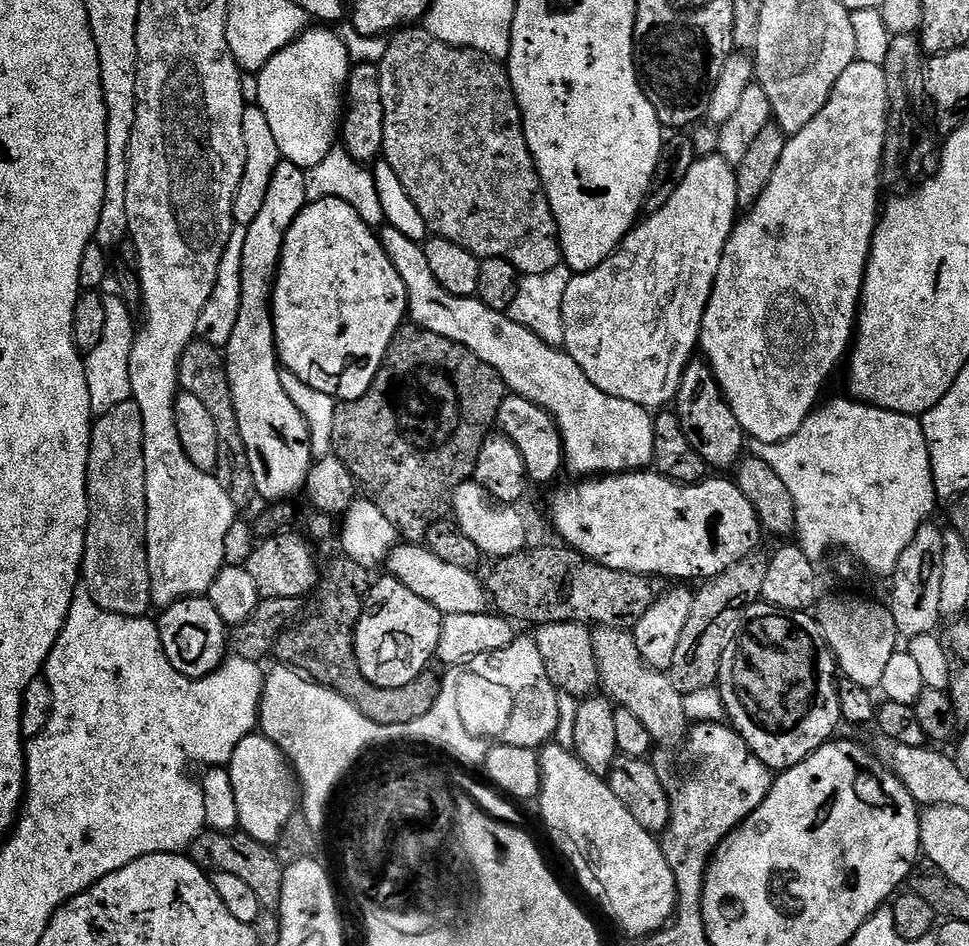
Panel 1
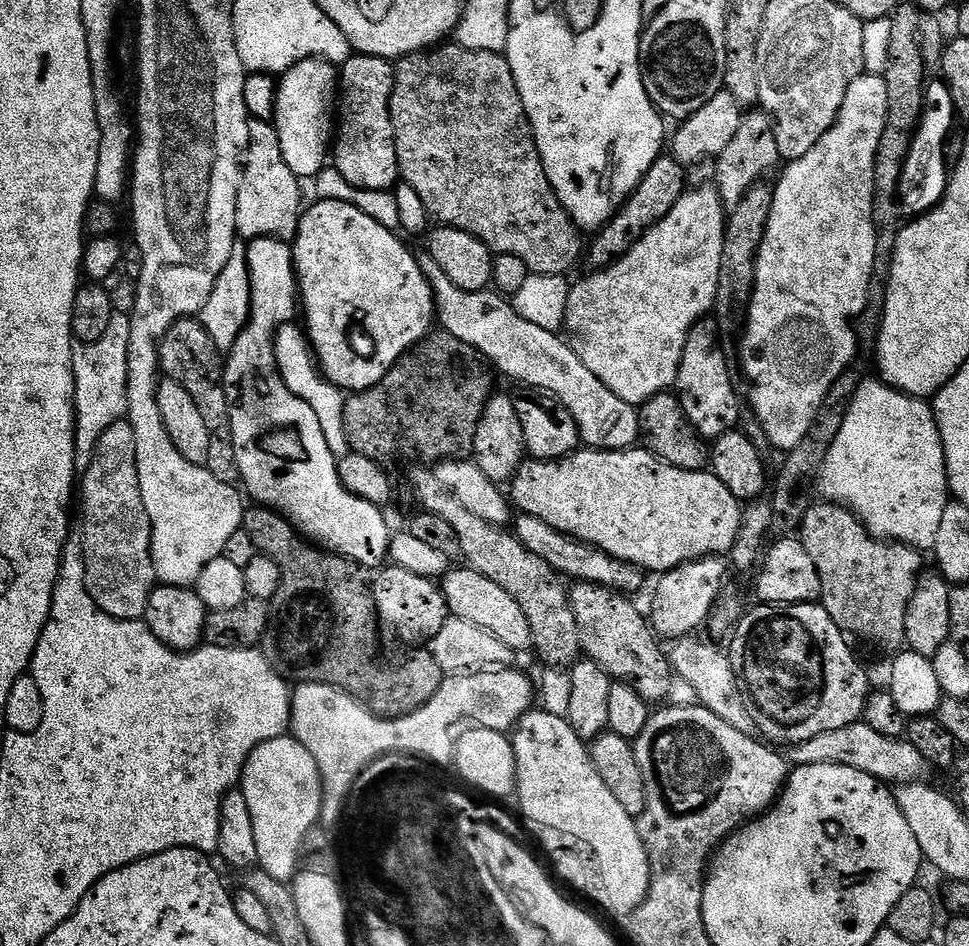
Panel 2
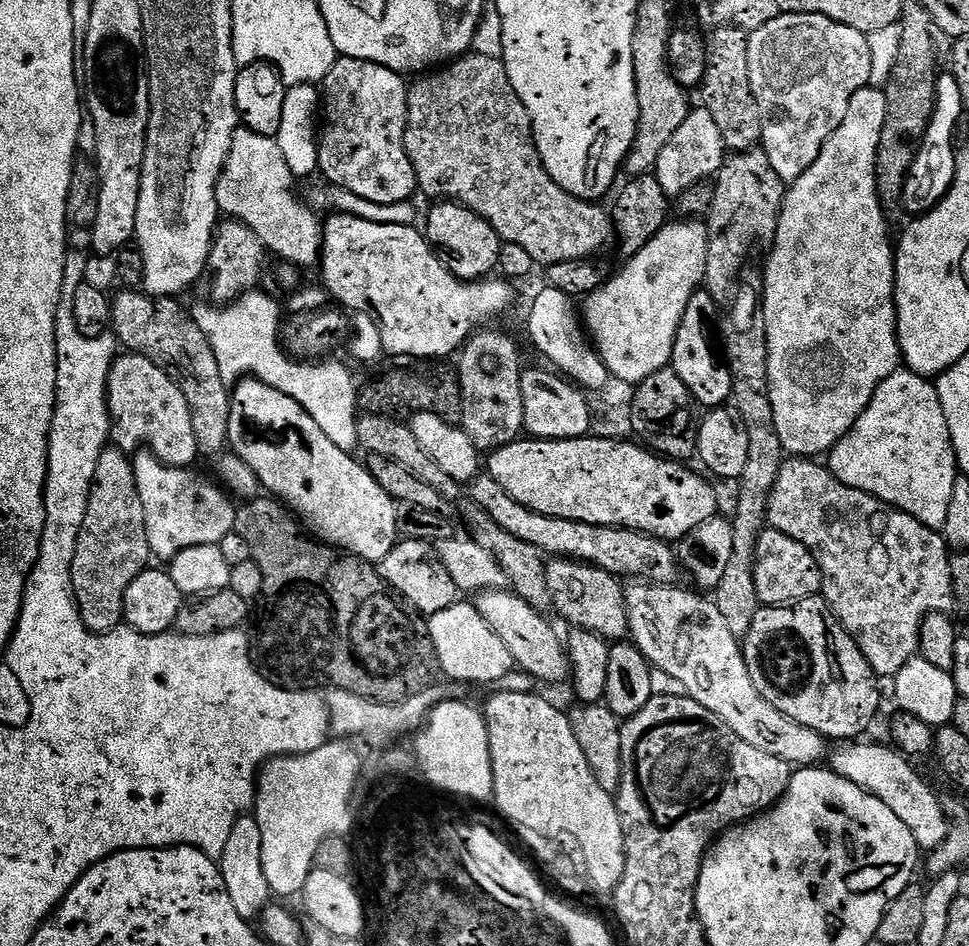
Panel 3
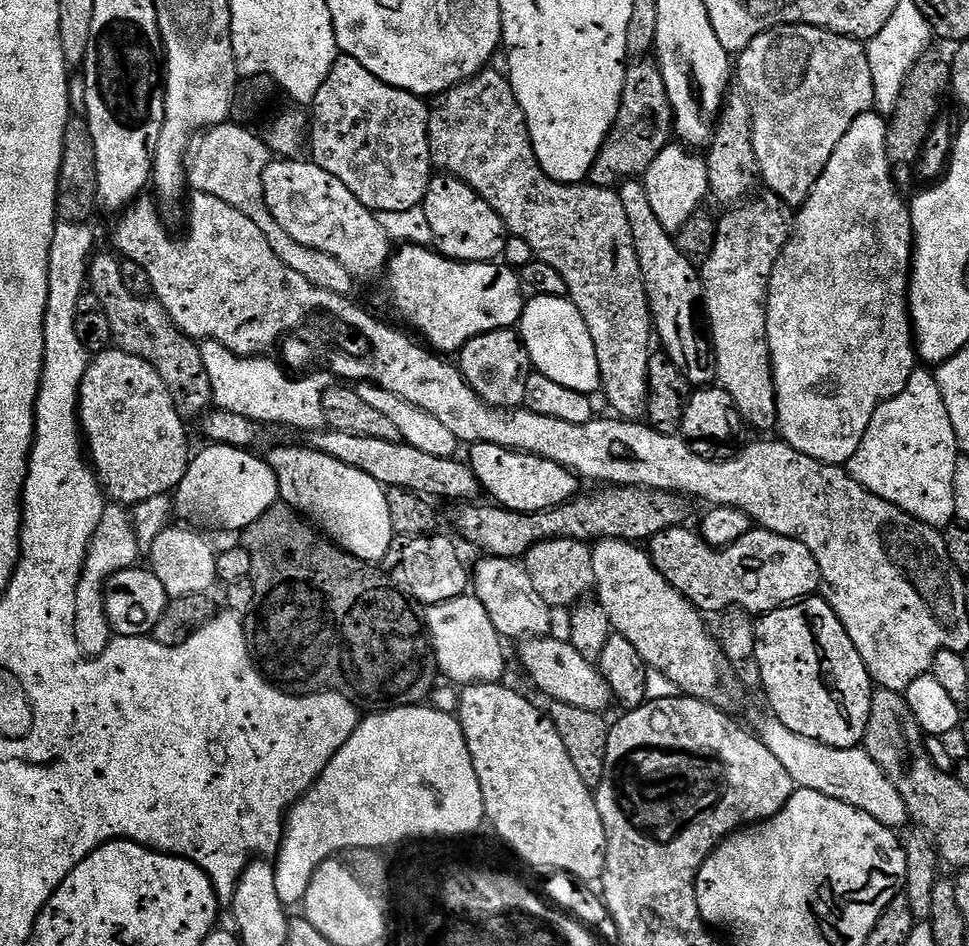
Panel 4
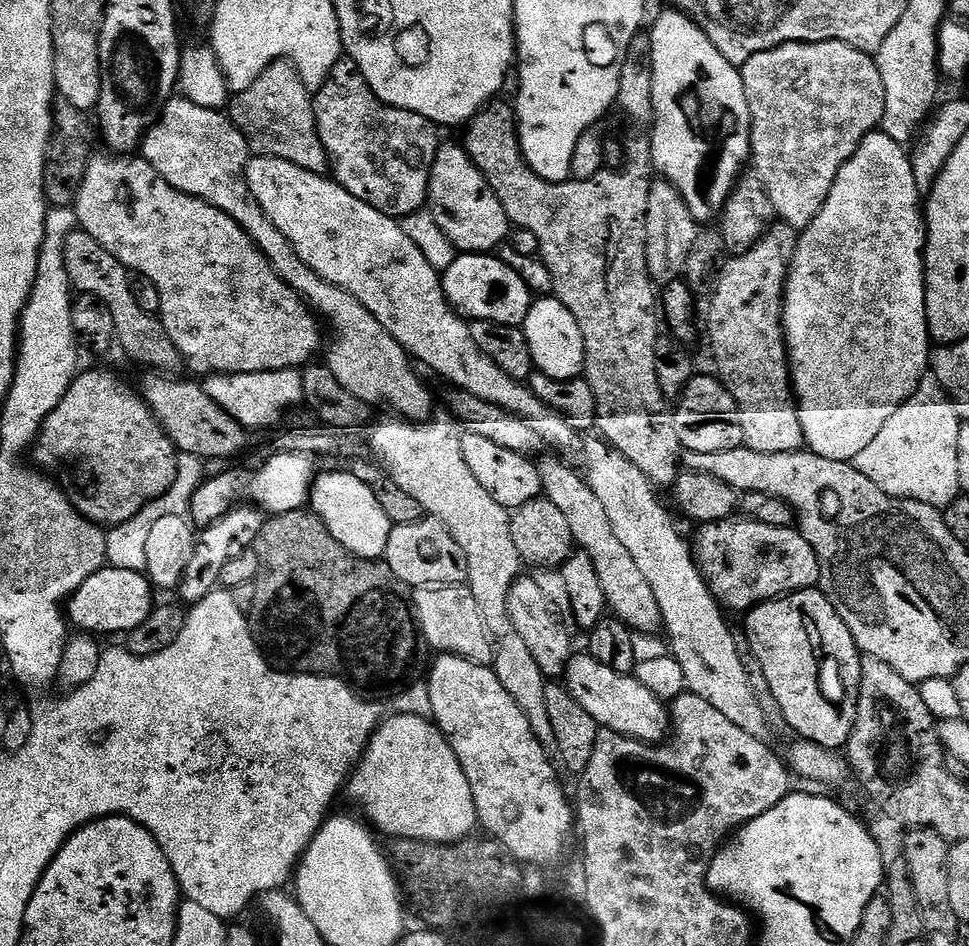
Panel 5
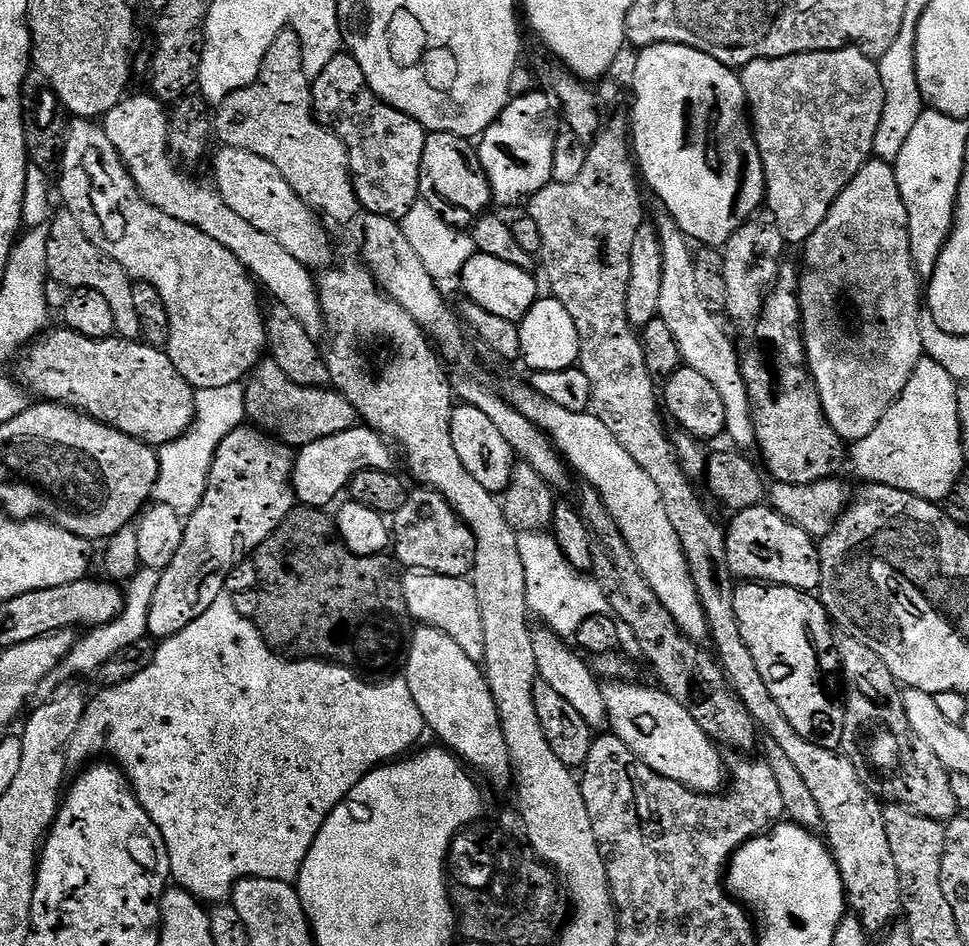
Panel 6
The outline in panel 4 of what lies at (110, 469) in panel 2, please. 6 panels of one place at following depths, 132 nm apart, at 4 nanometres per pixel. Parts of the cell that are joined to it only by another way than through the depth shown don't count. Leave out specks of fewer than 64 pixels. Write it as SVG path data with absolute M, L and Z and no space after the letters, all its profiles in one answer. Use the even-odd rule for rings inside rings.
M115 502L109 503L102 514L102 522L98 522L98 530L94 530L88 553L84 559L84 569L76 587L76 614L74 630L78 638L78 646L84 655L91 658L100 656L106 646L114 639L112 623L106 612L104 589L108 587L108 579L122 570L133 567L142 551L137 525L127 507Z

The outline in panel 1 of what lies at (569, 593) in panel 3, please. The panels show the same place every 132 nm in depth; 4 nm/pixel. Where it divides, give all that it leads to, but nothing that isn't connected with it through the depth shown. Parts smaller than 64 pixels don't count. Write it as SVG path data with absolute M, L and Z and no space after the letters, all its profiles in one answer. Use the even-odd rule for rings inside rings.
M596 628L592 632L594 654L600 670L603 695L623 706L650 730L653 741L660 746L672 746L687 733L690 721L684 709L684 696L661 669L651 668L642 658L636 637L623 628Z

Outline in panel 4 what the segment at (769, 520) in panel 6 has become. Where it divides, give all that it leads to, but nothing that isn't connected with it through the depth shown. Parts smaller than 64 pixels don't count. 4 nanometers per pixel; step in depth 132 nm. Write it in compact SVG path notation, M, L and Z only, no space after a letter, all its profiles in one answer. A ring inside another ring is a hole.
M681 526L662 530L650 539L650 555L654 566L681 592L694 601L701 613L723 614L729 608L743 608L753 614L772 612L786 604L795 604L821 591L820 567L794 538L768 532L756 526L742 538L725 548L713 548L699 531Z

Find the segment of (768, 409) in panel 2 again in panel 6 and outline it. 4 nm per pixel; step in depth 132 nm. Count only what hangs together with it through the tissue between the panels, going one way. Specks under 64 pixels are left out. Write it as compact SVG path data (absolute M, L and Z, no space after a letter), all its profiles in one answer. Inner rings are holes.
M873 158L858 170L856 177L842 190L842 194L830 206L830 214L826 214L826 222L810 234L810 238L802 245L804 251L804 268L802 264L802 275L800 277L800 318L804 334L804 353L808 356L808 370L822 402L822 410L834 426L834 430L845 442L855 442L866 438L878 422L890 410L893 402L900 397L902 390L906 390L906 382L910 382L910 374L918 366L920 360L925 359L924 347L922 346L922 326L920 317L922 315L922 276L916 271L916 263L910 250L910 234L908 233L908 215L906 214L906 202L902 202L902 194L898 190L898 178L896 169L889 161Z

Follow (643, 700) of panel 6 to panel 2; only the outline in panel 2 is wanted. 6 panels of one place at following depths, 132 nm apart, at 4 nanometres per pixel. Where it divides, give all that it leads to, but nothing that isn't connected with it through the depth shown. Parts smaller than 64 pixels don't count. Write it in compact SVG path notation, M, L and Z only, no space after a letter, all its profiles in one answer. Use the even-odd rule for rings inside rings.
M467 566L453 567L444 573L442 577L442 591L448 611L455 619L474 622L474 626L482 626L482 630L490 630L494 638L506 642L513 653L529 651L532 648L532 635L530 634L530 622L526 622L526 614L522 614L522 606L498 586L498 582L490 582L482 574L478 574L473 568Z

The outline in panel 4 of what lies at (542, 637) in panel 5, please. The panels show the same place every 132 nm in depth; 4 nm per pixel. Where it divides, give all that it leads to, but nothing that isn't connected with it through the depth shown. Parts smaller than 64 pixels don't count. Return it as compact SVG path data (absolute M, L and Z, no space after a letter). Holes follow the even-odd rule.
M485 555L480 559L484 560L477 562L476 572L474 568L470 576L471 583L474 585L474 595L477 600L482 602L482 606L486 606L486 610L490 614L490 622L494 622L501 637L507 638L509 641L511 641L510 639L519 641L521 638L549 635L553 631L553 609L549 608L548 603L542 598L542 594L538 594L538 590L534 590L534 582L530 582L530 574L523 563L519 559L507 560L501 556Z

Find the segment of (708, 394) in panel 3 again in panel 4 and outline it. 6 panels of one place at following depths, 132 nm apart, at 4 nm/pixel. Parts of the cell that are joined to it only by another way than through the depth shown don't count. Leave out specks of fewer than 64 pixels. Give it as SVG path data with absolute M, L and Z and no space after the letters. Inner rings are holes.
M643 179L626 180L619 185L620 201L626 210L626 219L630 222L630 234L634 234L634 250L638 254L638 262L642 270L642 278L648 295L648 308L652 311L654 332L658 337L659 347L682 370L682 374L692 386L712 386L717 383L716 351L712 345L712 330L708 326L708 315L704 305L704 283L700 277L700 268L695 264L693 257L688 256L679 248L673 233L658 222L654 209L650 206L650 198L646 195L646 186Z

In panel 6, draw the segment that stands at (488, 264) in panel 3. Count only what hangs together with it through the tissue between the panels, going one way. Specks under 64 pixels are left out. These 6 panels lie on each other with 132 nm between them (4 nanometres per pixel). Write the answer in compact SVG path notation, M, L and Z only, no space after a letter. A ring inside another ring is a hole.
M434 132L426 135L426 146L422 152L422 166L420 167L419 199L434 208L452 226L459 229L471 229L476 220L493 207L492 187L488 175L480 161L477 145L467 136L450 134L449 132Z

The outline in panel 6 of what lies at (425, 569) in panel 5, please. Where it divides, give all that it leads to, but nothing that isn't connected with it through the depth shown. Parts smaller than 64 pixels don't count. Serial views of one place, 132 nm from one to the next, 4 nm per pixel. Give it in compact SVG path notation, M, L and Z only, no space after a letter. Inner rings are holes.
M416 486L409 491L408 501L404 503L402 510L398 510L391 517L390 536L394 541L394 552L396 548L395 559L400 559L405 564L405 569L467 577L476 565L476 536L464 524L464 519L448 504L446 498L433 488Z

